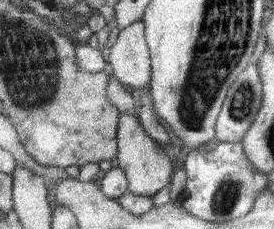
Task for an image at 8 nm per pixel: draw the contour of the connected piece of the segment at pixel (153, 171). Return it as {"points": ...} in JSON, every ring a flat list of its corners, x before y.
{"points":[[121,113,117,129,117,146,118,166,126,173,130,192,152,197,158,190,170,187,174,176,175,155,146,132,137,115]]}

